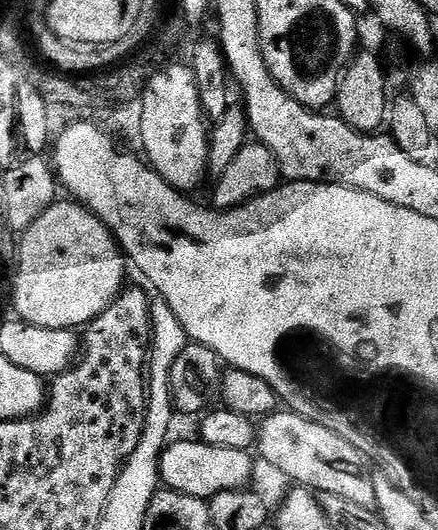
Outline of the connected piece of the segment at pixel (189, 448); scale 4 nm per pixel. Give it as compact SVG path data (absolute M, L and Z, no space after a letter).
M202 441L168 443L159 458L159 478L164 488L206 501L222 491L246 488L251 479L251 457L251 451L217 449L217 445Z

